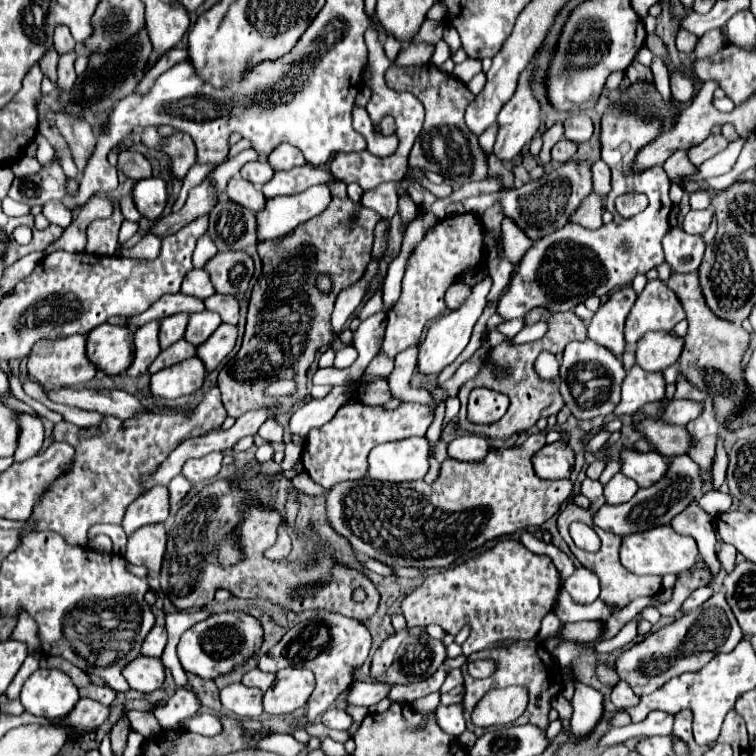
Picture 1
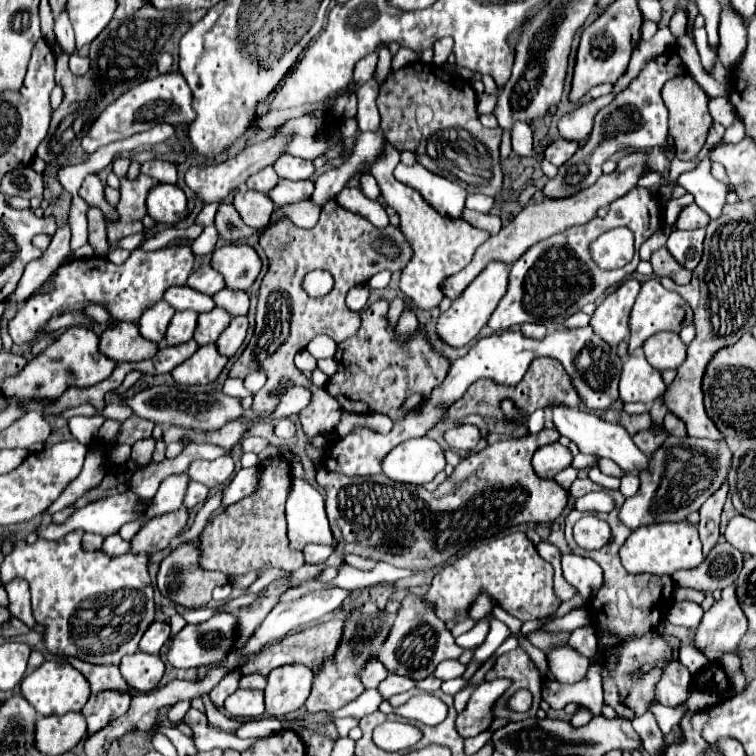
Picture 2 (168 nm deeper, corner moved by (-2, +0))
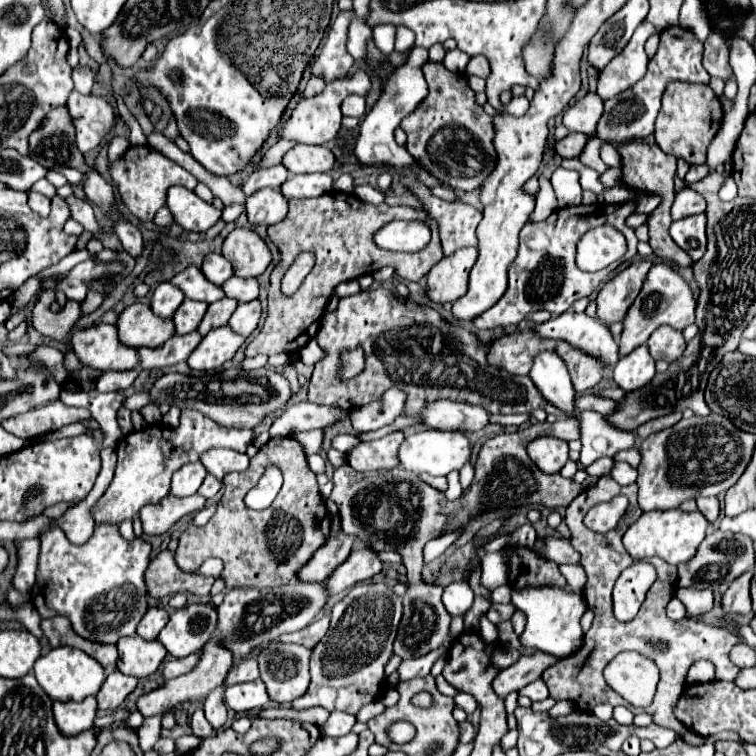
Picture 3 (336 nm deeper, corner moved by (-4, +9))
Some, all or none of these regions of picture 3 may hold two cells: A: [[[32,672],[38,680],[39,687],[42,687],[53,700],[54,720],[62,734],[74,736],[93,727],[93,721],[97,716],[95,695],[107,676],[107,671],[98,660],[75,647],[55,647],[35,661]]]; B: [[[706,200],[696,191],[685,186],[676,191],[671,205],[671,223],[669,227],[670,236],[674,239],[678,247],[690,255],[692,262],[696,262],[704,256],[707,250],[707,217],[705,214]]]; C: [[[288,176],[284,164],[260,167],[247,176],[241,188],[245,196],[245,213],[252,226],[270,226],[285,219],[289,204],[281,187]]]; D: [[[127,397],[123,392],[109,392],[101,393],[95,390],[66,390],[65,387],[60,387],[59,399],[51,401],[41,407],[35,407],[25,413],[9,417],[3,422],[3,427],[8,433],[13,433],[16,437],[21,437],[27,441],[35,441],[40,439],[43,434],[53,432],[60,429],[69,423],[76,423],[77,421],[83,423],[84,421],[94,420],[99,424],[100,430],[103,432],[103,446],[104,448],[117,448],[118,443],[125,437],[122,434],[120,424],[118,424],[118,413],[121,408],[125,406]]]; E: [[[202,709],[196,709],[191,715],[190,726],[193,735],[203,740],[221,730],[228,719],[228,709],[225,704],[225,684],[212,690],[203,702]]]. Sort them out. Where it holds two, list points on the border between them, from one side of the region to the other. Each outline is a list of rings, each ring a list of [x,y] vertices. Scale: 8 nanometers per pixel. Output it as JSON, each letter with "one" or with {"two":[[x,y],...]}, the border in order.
{"A":{"two":[[94,696],[89,695],[79,700],[53,700]]},"B":{"two":[[704,212],[689,214],[673,221]]},"C":{"two":[[280,190],[265,187],[245,198]]},"D":{"two":[[59,400],[68,405],[85,407],[93,419]]},"E":{"two":[[203,708],[205,719],[214,730]]}}

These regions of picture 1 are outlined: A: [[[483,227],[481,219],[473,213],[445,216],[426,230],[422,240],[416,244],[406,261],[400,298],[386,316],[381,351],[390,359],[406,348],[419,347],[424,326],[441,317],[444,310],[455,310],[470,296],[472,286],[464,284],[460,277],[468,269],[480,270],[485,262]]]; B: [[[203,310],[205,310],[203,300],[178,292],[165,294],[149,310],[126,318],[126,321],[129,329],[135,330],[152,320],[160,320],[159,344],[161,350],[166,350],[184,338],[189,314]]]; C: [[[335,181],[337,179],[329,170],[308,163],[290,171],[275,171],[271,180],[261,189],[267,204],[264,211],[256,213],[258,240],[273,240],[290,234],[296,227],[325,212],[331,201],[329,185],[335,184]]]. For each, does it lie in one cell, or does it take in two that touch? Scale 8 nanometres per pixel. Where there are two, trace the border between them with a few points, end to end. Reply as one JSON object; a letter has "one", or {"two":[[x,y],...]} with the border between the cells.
{"A":{"two":[[459,280],[455,280],[444,292],[443,302],[447,308]]},"B":{"two":[[188,315],[184,312],[173,313],[161,321]]},"C":{"two":[[328,185],[318,183],[310,185],[304,191],[288,195],[278,195],[267,199]]}}

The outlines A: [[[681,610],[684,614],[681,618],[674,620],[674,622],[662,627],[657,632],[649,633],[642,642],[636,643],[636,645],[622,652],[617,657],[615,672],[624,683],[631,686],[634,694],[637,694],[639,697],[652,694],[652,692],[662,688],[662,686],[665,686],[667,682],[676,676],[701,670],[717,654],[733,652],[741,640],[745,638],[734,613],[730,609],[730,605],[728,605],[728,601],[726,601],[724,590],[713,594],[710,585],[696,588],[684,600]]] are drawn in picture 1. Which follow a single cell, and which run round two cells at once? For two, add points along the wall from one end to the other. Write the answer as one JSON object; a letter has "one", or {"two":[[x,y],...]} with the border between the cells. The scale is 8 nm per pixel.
{"A":{"two":[[713,594],[696,609],[684,615]]}}

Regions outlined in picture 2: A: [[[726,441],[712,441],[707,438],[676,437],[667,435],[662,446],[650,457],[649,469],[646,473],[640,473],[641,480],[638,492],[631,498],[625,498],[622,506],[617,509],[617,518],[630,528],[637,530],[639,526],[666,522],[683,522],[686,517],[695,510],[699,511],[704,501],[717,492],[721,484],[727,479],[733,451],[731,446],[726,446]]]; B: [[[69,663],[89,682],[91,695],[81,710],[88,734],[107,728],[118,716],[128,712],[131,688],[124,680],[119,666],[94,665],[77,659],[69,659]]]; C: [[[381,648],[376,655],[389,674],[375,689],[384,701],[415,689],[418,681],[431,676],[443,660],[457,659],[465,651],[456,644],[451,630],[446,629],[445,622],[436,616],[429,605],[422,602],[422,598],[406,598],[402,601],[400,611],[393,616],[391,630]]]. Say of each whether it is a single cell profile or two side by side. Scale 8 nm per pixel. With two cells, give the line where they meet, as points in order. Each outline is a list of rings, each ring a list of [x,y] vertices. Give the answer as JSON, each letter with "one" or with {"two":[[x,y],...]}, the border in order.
{"A":"one","B":{"two":[[129,693],[108,689],[91,694]]},"C":{"two":[[389,673],[406,675],[417,682]]}}

